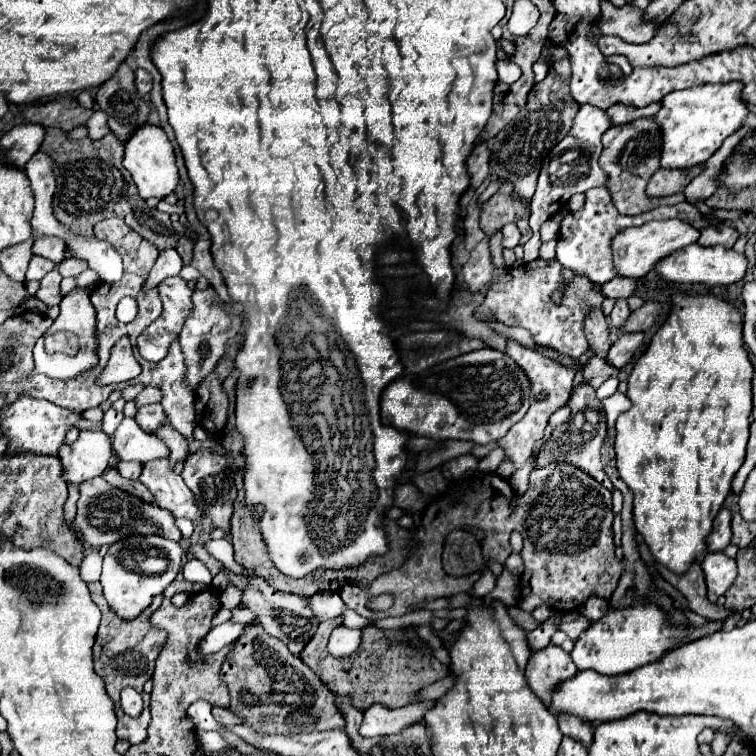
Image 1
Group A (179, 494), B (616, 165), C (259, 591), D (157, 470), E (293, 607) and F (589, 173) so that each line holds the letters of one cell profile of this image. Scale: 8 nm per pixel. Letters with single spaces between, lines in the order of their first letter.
A D
B
C E
F

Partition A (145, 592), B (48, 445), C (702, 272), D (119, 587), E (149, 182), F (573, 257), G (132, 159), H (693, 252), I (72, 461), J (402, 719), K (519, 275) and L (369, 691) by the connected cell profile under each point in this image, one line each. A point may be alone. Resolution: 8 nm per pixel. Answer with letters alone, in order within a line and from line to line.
A D
B
C H
E G
F
I
J
K
L

